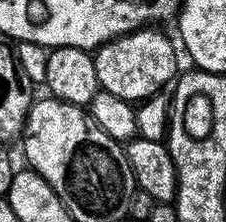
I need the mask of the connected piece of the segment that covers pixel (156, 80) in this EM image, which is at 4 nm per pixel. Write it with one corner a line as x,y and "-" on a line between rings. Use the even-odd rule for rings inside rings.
145,28
143,30
134,30
130,34
122,34
120,37
115,38
113,42
104,43
95,51
94,68
98,72
101,90
114,92
114,96
122,96
127,102
136,104
165,89
177,77
176,50
172,47
171,40
166,35
159,34
156,30
159,29

